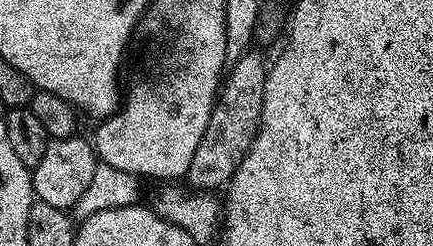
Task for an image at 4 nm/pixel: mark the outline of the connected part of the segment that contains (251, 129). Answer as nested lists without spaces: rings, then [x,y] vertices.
[[[255,52],[242,53],[234,60],[226,74],[225,84],[216,100],[215,110],[211,113],[209,127],[205,131],[205,139],[201,139],[197,155],[193,155],[193,163],[189,163],[185,181],[192,190],[222,190],[237,171],[241,159],[245,159],[257,135],[261,111],[265,107],[265,81],[269,65],[266,60],[263,62],[261,54]]]

